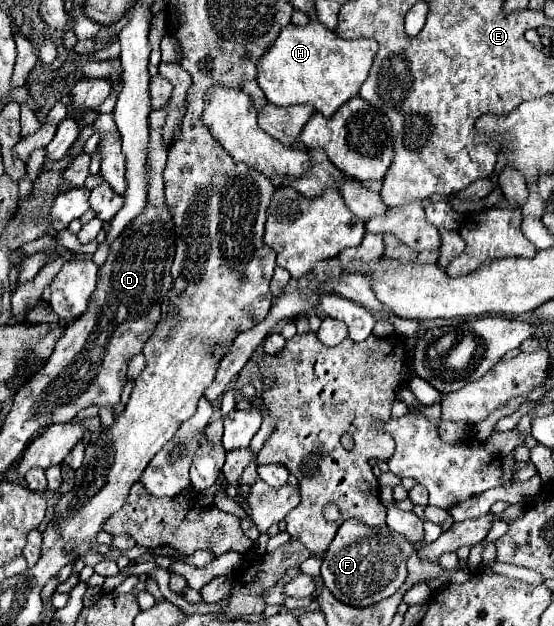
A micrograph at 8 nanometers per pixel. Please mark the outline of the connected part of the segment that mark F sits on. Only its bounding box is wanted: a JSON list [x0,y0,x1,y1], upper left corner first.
[321,519,415,607]

